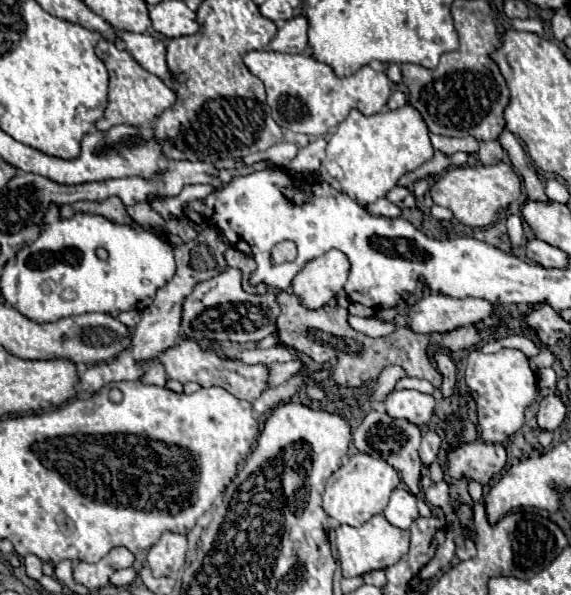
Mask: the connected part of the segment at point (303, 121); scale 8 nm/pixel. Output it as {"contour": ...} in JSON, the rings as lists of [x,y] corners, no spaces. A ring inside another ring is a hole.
{"contour":[[[251,50],[243,56],[243,62],[265,84],[273,120],[283,128],[309,136],[331,132],[347,118],[351,108],[359,108],[363,114],[377,114],[391,96],[391,80],[385,72],[375,72],[371,66],[363,66],[353,76],[337,78],[331,66],[303,54]]]}

